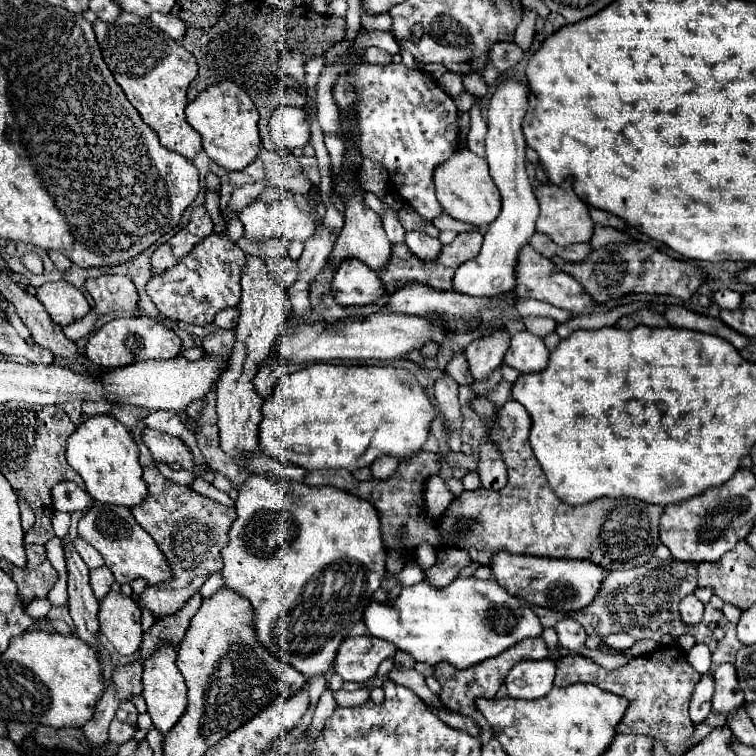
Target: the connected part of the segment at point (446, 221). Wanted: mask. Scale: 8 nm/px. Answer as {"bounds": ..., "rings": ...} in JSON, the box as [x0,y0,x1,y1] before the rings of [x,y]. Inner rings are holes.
{"bounds":[432,213,480,233],"rings":[[[442,213],[442,215],[438,215],[434,221],[432,221],[434,225],[436,225],[436,229],[440,229],[440,231],[446,231],[446,229],[452,229],[452,231],[456,231],[456,233],[462,233],[462,231],[480,231],[478,227],[472,227],[472,225],[466,225],[466,223],[460,223],[460,221],[456,221],[456,219],[452,219],[450,215],[446,215],[446,213]]]}

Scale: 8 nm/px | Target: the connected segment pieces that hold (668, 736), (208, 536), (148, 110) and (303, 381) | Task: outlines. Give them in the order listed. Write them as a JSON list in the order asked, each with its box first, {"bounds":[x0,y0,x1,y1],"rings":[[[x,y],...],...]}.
[{"bounds":[554,647,700,753],"rings":[[[658,647],[648,655],[640,655],[632,659],[628,665],[608,671],[596,665],[590,657],[572,653],[568,657],[560,657],[556,663],[556,679],[554,687],[566,687],[570,683],[592,683],[614,695],[622,695],[630,701],[630,707],[618,725],[618,733],[642,733],[654,739],[662,739],[670,753],[688,751],[694,725],[688,717],[688,703],[696,683],[700,681],[700,673],[688,663],[686,651],[680,647]]]},{"bounds":[132,465,236,619],"rings":[[[156,465],[144,467],[144,479],[148,481],[148,497],[140,505],[136,505],[132,513],[136,521],[154,537],[154,541],[170,561],[174,581],[170,581],[170,585],[146,587],[146,591],[138,599],[154,613],[156,619],[160,619],[158,613],[174,615],[200,591],[200,587],[212,573],[218,573],[222,569],[220,551],[228,541],[228,531],[236,517],[236,509],[216,503],[196,493],[192,487],[164,479]]]},{"bounds":[94,13,202,161],"rings":[[[122,13],[118,21],[110,25],[100,19],[94,21],[94,33],[108,69],[126,93],[128,101],[140,113],[142,121],[154,129],[166,149],[192,161],[202,149],[202,137],[186,123],[184,107],[188,85],[198,73],[196,59],[172,37],[152,25],[150,19],[142,19],[132,13]]]},{"bounds":[260,363,436,471],"rings":[[[312,363],[296,373],[290,373],[286,377],[282,377],[278,381],[278,385],[274,387],[274,393],[270,397],[270,401],[264,401],[262,405],[262,423],[260,423],[260,451],[266,453],[268,457],[276,457],[276,459],[286,459],[286,461],[292,461],[294,465],[306,469],[306,471],[314,471],[314,469],[348,469],[348,471],[354,471],[354,469],[360,469],[360,467],[370,467],[370,463],[376,459],[376,457],[382,457],[382,455],[390,455],[390,457],[396,457],[398,461],[404,461],[404,459],[410,459],[414,455],[418,455],[428,439],[428,433],[430,433],[430,425],[436,417],[436,409],[430,401],[430,397],[424,393],[422,385],[416,381],[416,377],[412,373],[408,373],[406,369],[398,369],[398,367],[380,367],[380,365],[330,365],[330,363]]]}]

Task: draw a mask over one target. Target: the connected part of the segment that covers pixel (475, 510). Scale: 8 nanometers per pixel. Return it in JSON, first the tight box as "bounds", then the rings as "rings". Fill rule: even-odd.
{"bounds":[442,401,664,571],"rings":[[[508,401],[500,411],[498,411],[498,419],[492,427],[492,441],[496,443],[498,451],[504,457],[506,469],[508,469],[508,483],[504,489],[500,491],[488,491],[488,489],[476,489],[476,491],[464,491],[460,497],[456,497],[456,501],[450,505],[450,509],[442,515],[442,525],[450,531],[454,527],[454,523],[462,517],[468,523],[472,521],[472,525],[468,527],[468,531],[464,531],[458,539],[458,547],[462,547],[464,551],[470,553],[472,561],[476,561],[478,565],[490,565],[492,555],[496,551],[508,551],[508,553],[522,553],[522,555],[538,555],[538,557],[564,557],[564,559],[594,559],[594,563],[602,565],[606,571],[616,571],[616,569],[632,569],[638,567],[642,563],[646,563],[656,545],[660,543],[658,537],[658,521],[664,513],[662,505],[650,505],[638,499],[610,499],[610,497],[602,497],[596,501],[590,501],[586,505],[578,505],[578,507],[570,507],[566,503],[562,503],[550,483],[546,481],[534,453],[532,447],[528,443],[528,429],[530,427],[530,417],[526,413],[526,409],[518,403],[518,401]]]}

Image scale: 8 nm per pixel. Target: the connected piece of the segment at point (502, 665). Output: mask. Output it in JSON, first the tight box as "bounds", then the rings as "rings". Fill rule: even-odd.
{"bounds":[434,637,548,745],"rings":[[[538,637],[538,639],[530,639],[530,641],[520,641],[520,643],[514,645],[512,649],[506,649],[506,653],[502,653],[502,655],[498,655],[498,657],[494,657],[494,659],[486,659],[486,661],[482,661],[482,663],[478,663],[478,665],[472,665],[470,669],[454,669],[454,667],[448,665],[448,663],[440,663],[440,665],[434,667],[434,677],[436,677],[436,681],[442,685],[440,701],[442,701],[442,703],[448,703],[448,709],[450,709],[450,711],[458,711],[458,713],[462,713],[462,715],[466,715],[466,717],[472,717],[472,719],[476,721],[476,725],[480,727],[480,743],[486,745],[486,743],[494,737],[494,731],[492,731],[492,727],[486,723],[486,719],[478,713],[478,709],[476,709],[476,699],[480,699],[480,697],[494,699],[494,697],[496,697],[496,691],[498,691],[500,685],[504,683],[508,671],[510,671],[516,663],[520,663],[520,661],[524,661],[524,659],[546,659],[546,657],[548,657],[548,647],[546,647],[544,639]]]}

